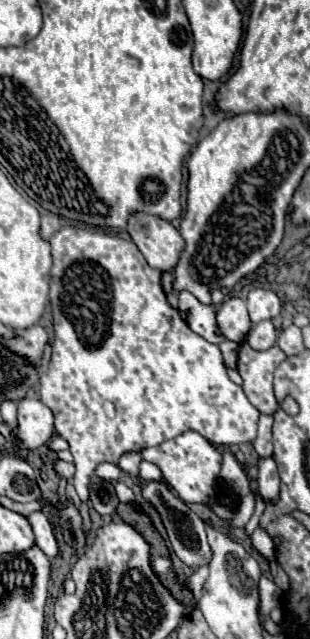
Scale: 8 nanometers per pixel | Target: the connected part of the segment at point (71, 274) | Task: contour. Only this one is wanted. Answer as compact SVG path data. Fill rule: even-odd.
M66 226L62 230L58 230L52 238L52 258L54 258L54 266L52 266L52 286L50 286L50 306L52 306L52 316L54 316L54 344L52 344L52 358L46 370L46 376L40 378L40 400L54 412L54 420L56 420L56 432L70 444L70 452L74 456L74 464L76 464L76 474L74 474L74 488L78 492L78 498L82 502L88 502L90 492L88 492L88 484L90 484L90 476L94 474L98 462L118 462L122 454L126 452L140 452L144 448L150 446L158 446L164 440L170 440L186 430L198 430L202 436L206 436L210 442L222 444L222 446L240 446L246 442L254 442L256 438L256 428L258 428L258 410L248 402L246 394L242 392L240 386L236 386L228 374L226 374L226 366L222 360L222 352L218 350L218 346L206 342L202 336L194 334L188 324L180 318L178 310L172 308L166 300L166 294L162 290L160 284L160 276L162 272L148 266L146 258L142 256L142 252L138 250L138 246L130 240L106 234L106 232L92 232L92 230L82 230L82 228L74 228L74 226ZM90 276L90 282L84 284L84 280Z

